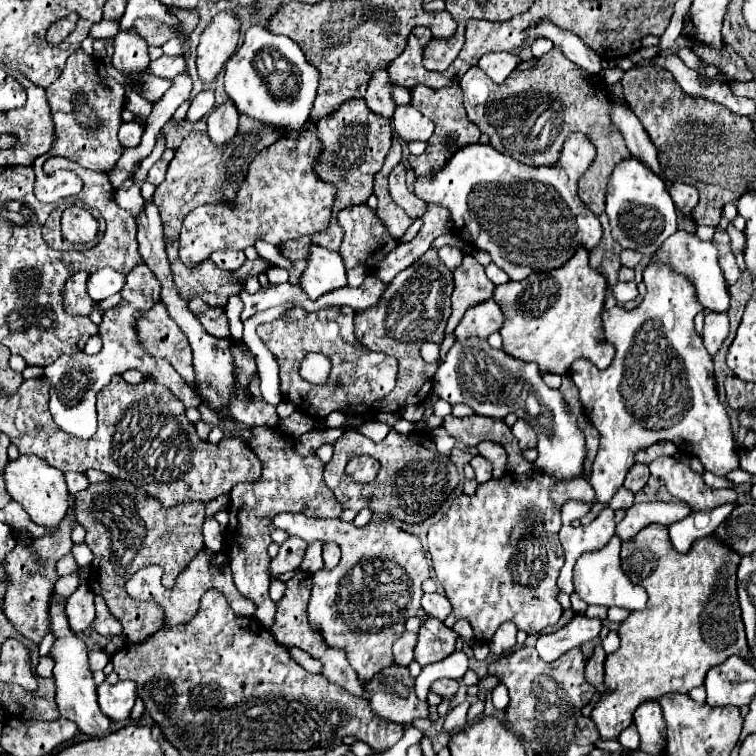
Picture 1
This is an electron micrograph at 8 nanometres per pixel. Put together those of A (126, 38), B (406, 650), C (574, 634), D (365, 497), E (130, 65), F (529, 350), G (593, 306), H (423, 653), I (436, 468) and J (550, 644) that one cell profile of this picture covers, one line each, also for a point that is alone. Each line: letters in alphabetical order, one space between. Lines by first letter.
A E
B
C J
D I
F G
H

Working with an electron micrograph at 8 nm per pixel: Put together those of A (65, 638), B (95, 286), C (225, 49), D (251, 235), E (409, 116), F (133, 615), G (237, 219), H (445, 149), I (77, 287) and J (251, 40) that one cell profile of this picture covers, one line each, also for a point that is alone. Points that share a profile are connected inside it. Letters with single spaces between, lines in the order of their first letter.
A
B
C
D G
E
F
H
I
J

